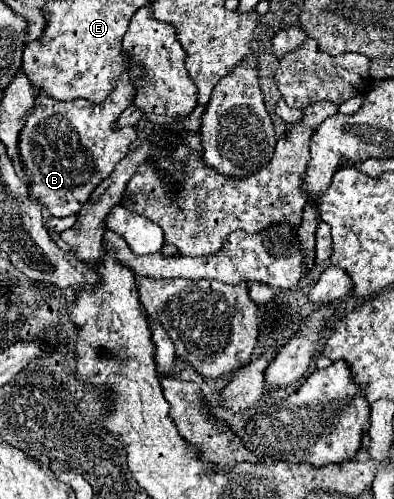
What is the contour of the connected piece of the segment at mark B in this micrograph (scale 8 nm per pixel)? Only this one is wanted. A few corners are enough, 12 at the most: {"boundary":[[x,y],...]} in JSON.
{"boundary":[[135,61],[103,103],[39,91],[17,149],[29,199],[77,215],[141,133],[117,125]]}

